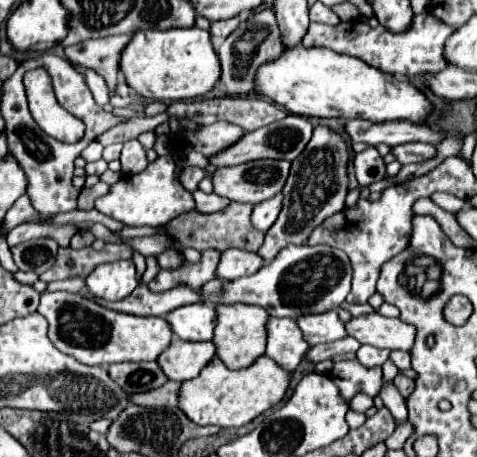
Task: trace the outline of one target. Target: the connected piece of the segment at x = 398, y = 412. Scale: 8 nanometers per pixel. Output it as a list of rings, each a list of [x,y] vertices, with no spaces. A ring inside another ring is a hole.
[[[393,382],[385,384],[379,396],[381,396],[383,404],[389,408],[389,412],[393,414],[395,424],[403,424],[403,422],[407,422],[407,406],[405,406],[405,398],[399,394],[399,390],[395,388]]]

